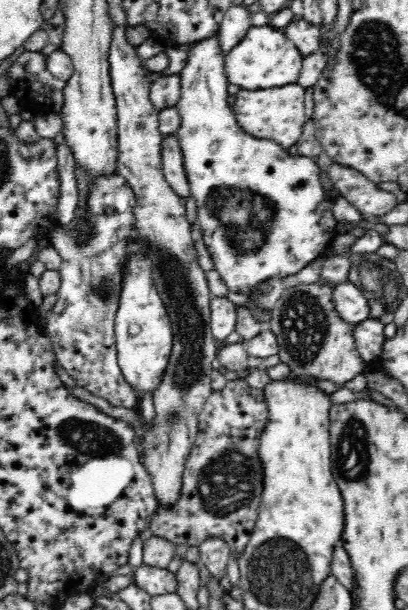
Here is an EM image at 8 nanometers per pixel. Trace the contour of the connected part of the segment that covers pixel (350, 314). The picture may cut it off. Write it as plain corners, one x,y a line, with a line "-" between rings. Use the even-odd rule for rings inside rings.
340,283
332,289
334,310
346,324
358,324
368,319
369,308
366,297
352,283

